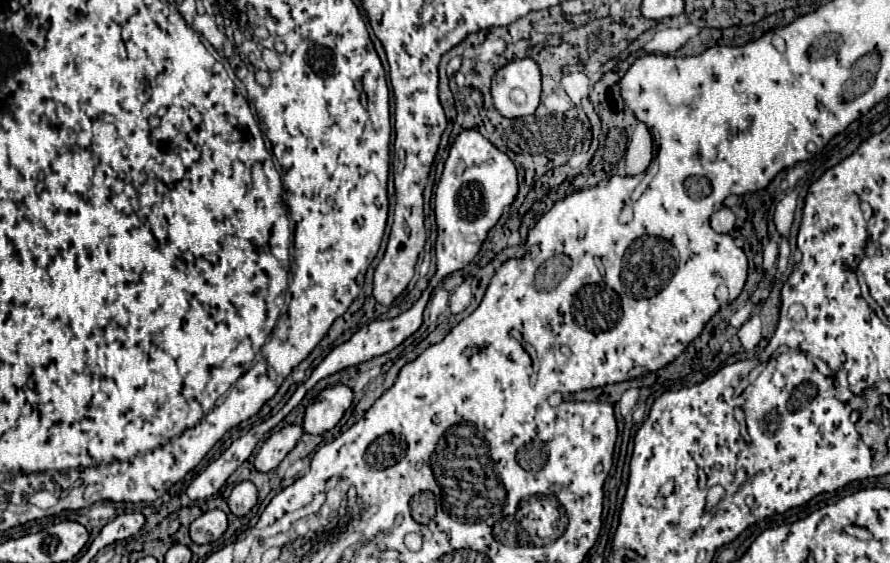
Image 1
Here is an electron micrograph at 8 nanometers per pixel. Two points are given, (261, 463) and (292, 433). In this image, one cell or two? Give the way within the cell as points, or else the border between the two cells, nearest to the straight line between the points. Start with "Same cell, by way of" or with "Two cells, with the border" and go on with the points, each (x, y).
Same cell, by way of (267, 452)

